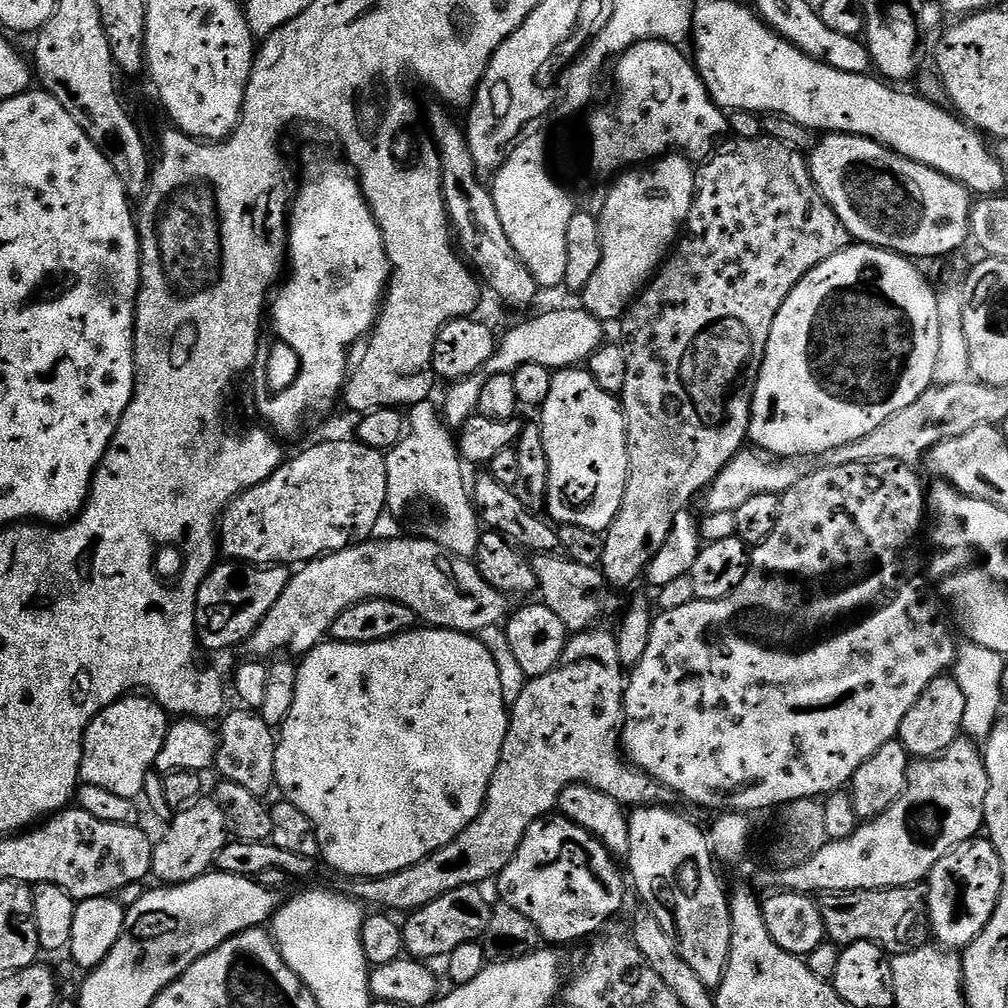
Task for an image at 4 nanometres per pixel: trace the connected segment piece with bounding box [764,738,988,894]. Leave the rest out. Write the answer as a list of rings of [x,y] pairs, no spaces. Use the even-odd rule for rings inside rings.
[[[958,739],[941,756],[936,756],[933,760],[913,759],[909,763],[908,785],[904,787],[904,795],[898,798],[898,802],[894,802],[894,806],[890,806],[890,810],[875,816],[873,820],[861,823],[850,838],[828,840],[804,864],[794,868],[771,870],[772,872],[764,876],[764,884],[768,890],[805,894],[919,885],[931,872],[932,867],[950,850],[954,850],[954,846],[977,839],[981,835],[987,789],[988,779],[981,749],[971,739]]]

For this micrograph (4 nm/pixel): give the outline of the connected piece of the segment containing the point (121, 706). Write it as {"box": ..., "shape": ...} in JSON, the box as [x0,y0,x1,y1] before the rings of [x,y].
{"box":[81,694,169,800],"shape":[[[129,694],[115,700],[92,719],[84,732],[81,781],[90,786],[102,786],[102,790],[110,790],[110,794],[122,794],[122,798],[136,800],[156,767],[169,727],[169,713],[147,695]]]}

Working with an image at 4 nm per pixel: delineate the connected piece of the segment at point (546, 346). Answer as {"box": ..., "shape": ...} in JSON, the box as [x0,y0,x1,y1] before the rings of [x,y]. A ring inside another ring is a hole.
{"box":[442,306,605,430],"shape":[[[582,306],[556,308],[553,312],[544,312],[533,320],[524,320],[521,324],[514,325],[505,336],[499,337],[495,354],[481,371],[464,380],[457,380],[449,387],[452,389],[445,394],[444,404],[442,403],[444,423],[449,429],[459,430],[471,416],[477,415],[478,397],[490,376],[513,373],[527,364],[546,366],[553,370],[583,365],[605,343],[604,328],[605,325]]]}

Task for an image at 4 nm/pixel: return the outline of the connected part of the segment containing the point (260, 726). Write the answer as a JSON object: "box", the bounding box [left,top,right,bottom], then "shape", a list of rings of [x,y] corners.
{"box":[214,711,278,798],"shape":[[[229,711],[219,721],[214,768],[215,771],[221,772],[219,775],[223,779],[238,782],[238,786],[250,790],[250,794],[264,798],[267,797],[268,791],[276,788],[276,742],[278,736],[255,711],[239,711]]]}

